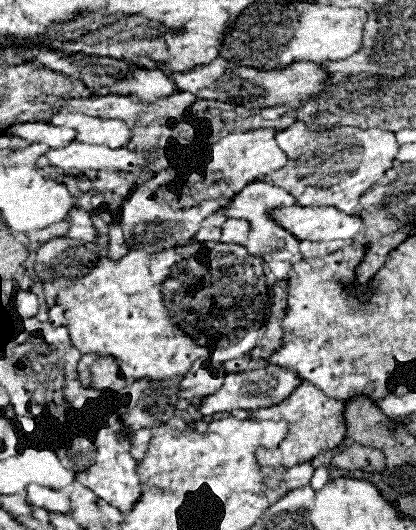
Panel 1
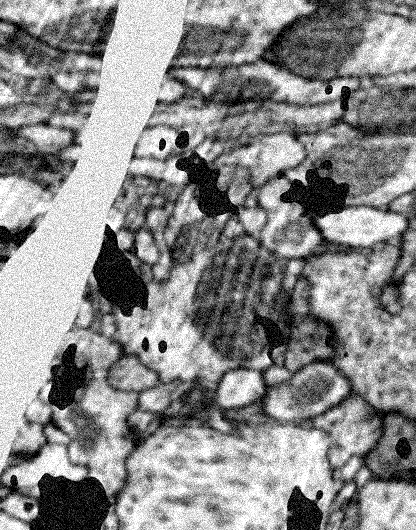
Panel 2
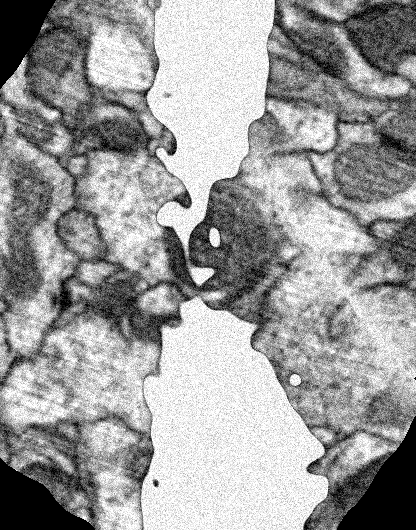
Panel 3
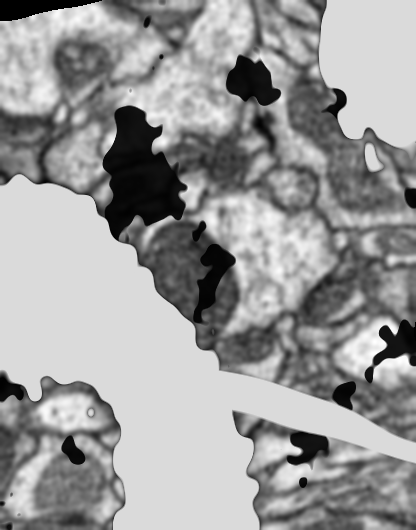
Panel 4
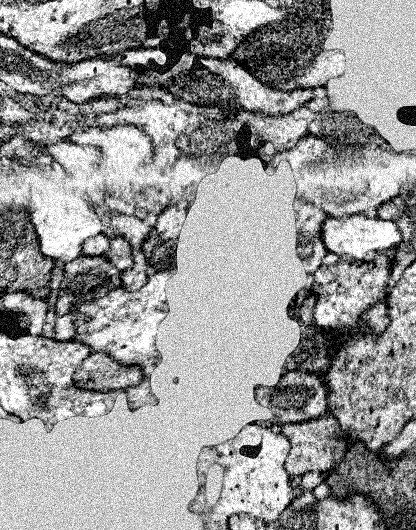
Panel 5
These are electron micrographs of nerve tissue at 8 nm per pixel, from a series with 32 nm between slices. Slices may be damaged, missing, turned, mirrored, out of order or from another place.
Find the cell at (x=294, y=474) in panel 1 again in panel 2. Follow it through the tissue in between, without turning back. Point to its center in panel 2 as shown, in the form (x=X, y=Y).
(x=348, y=474)

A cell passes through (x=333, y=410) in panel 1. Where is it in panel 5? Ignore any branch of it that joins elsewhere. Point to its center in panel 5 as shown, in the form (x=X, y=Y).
(x=320, y=445)

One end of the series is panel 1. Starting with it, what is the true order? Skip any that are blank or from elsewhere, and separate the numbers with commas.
1, 4, 3, 2, 5

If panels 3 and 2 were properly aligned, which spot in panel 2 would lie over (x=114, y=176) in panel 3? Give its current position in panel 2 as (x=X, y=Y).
(x=139, y=317)

